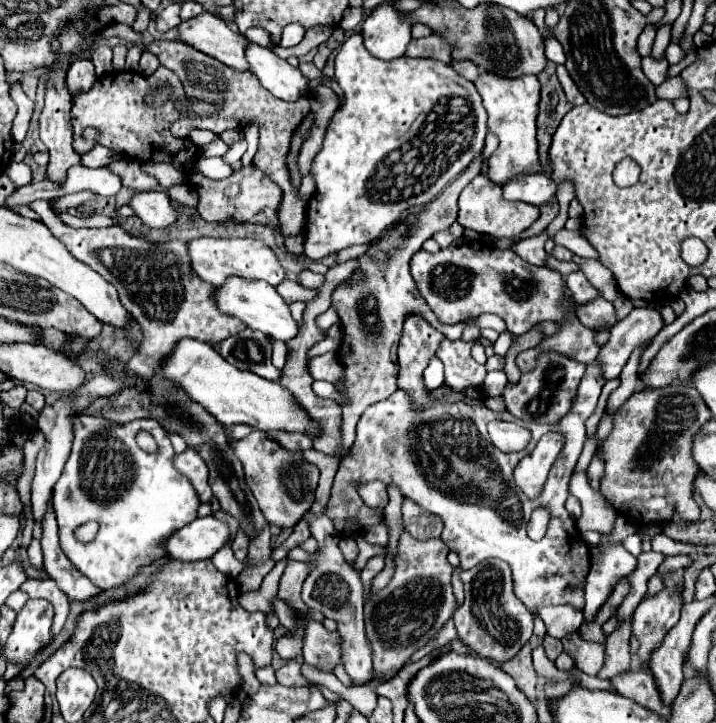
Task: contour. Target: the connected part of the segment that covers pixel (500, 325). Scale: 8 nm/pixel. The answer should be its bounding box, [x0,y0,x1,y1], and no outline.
[474,315,506,333]

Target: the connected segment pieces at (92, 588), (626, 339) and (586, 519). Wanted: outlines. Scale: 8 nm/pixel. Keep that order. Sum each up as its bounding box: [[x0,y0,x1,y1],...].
[[42,501,102,601],[600,309,664,379],[568,471,618,537]]

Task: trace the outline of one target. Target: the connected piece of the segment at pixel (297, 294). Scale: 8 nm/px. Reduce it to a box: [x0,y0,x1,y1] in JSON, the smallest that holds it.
[276,280,316,304]

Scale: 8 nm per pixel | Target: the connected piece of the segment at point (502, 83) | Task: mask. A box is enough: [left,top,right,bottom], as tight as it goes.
[476,73,544,185]

